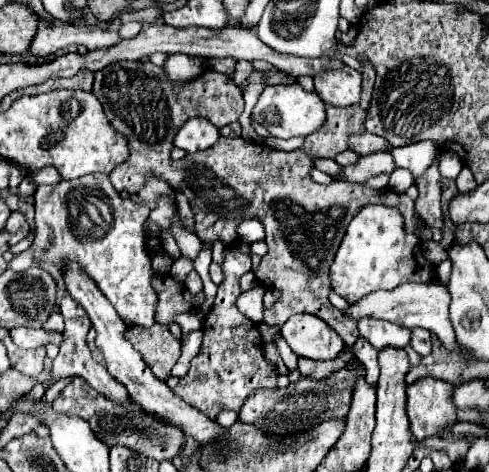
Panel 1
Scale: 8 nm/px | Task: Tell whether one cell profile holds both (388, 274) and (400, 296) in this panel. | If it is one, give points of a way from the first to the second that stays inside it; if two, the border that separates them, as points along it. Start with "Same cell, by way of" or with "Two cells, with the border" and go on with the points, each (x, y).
Two cells, with the border (351, 303), (356, 303), (364, 298), (365, 295), (377, 292), (378, 290), (393, 290), (400, 284), (437, 280)

